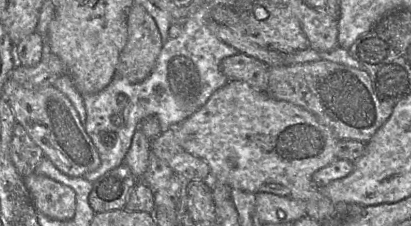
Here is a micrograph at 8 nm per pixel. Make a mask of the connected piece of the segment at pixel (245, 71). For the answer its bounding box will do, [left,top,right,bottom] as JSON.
[220,53,269,92]

